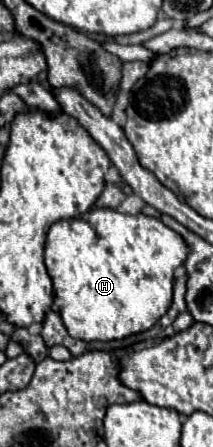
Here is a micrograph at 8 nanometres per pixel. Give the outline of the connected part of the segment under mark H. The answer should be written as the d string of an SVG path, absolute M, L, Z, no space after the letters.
M95 208L81 216L59 220L51 226L45 244L45 264L53 280L53 292L61 320L73 338L91 342L121 340L155 326L169 310L173 298L173 272L189 256L189 246L181 234L167 228L159 218L145 214L121 214L111 208Z

